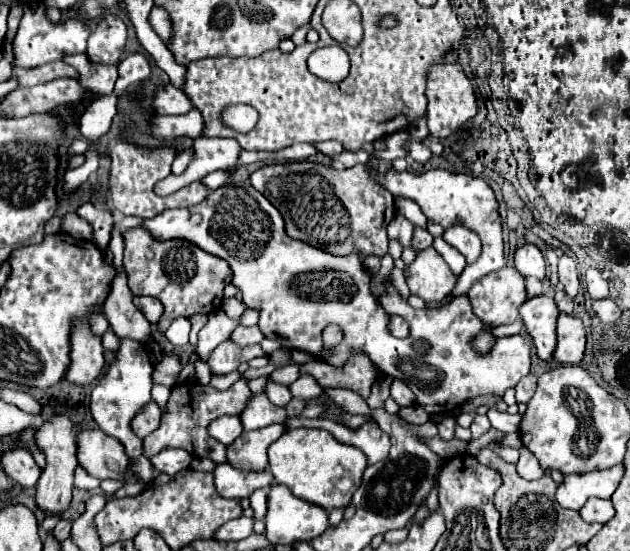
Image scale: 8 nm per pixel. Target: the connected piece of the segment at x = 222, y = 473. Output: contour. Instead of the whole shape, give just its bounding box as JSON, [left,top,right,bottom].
[213,463,275,499]

